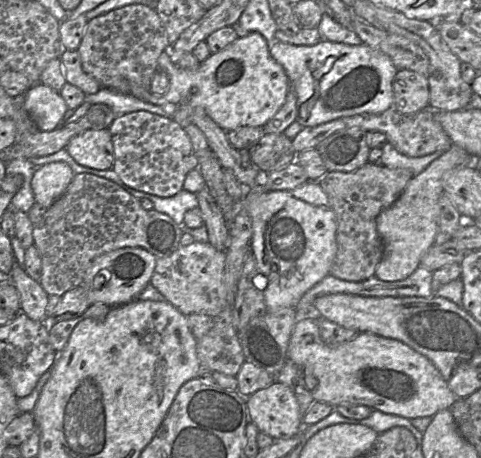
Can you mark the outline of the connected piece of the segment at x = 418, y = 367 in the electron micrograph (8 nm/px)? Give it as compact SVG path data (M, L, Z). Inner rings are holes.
M316 314L298 318L287 359L314 377L314 402L330 404L334 409L342 403L350 403L414 419L433 417L437 412L449 409L457 399L435 365L405 343L362 332L349 341L327 345L321 339Z

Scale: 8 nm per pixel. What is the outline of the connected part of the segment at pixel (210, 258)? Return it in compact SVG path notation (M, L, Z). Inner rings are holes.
M195 241L188 246L180 246L168 257L157 259L150 284L184 316L202 313L214 318L227 306L227 290L224 283L225 260L226 251L219 251L210 243Z

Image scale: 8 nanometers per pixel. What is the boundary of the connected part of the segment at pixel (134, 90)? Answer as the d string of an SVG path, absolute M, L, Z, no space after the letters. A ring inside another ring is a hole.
M133 4L89 21L78 53L83 70L103 88L131 95L154 105L163 105L163 96L151 93L151 83L158 70L158 58L169 45L166 30L156 10L143 4Z

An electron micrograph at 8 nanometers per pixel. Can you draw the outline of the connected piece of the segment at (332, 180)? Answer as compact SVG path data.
M368 162L353 172L327 172L319 180L337 219L337 253L329 275L355 282L375 275L384 252L383 241L377 231L377 217L396 202L413 177L408 169L391 169Z

